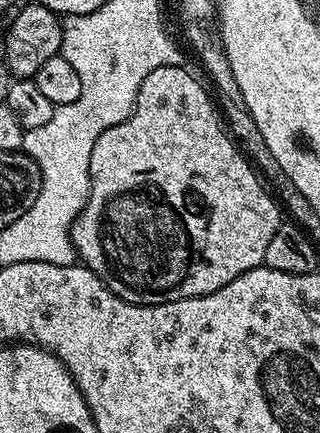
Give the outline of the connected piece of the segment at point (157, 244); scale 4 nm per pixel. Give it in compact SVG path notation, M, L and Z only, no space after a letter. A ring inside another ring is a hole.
M184 65L154 69L154 73L150 73L150 77L142 81L132 116L106 129L106 133L102 133L102 137L94 141L94 153L90 153L90 177L92 188L88 191L88 203L72 223L72 248L76 250L79 262L90 268L115 295L122 297L127 303L169 303L179 299L202 297L206 293L222 289L222 285L230 285L234 277L263 264L266 245L270 245L270 237L274 237L282 222L282 216L271 193L260 184L255 169L244 160L244 155L236 148L235 141L224 132L224 123L220 120L207 89Z

